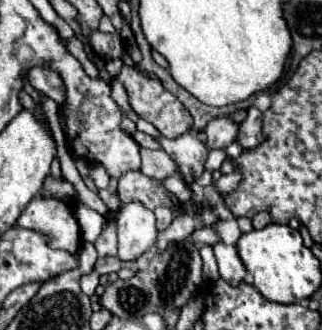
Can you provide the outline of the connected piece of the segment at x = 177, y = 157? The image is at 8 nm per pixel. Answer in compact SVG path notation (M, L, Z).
M138 119L136 125L138 125L138 131L152 135L160 143L160 147L168 155L172 155L172 159L178 163L178 169L184 175L186 183L192 183L194 177L202 175L204 163L206 163L206 157L208 157L208 147L202 139L198 139L194 133L184 133L178 139L166 139L146 119Z

